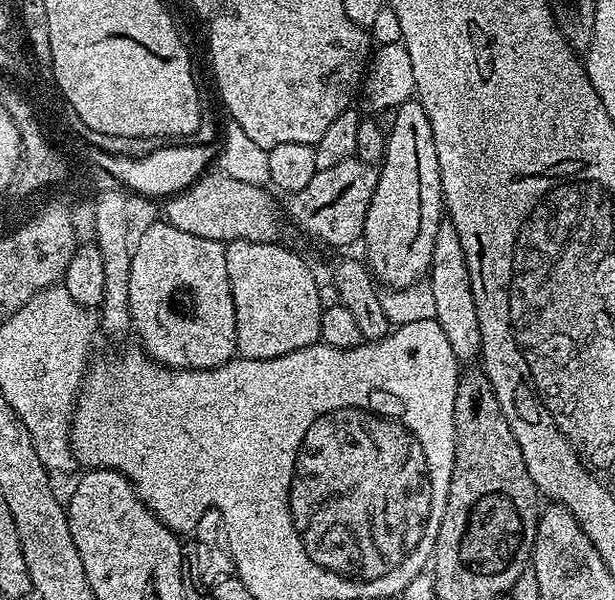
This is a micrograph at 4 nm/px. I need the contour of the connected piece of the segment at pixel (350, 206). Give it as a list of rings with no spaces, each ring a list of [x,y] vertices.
[[[354,158],[350,160],[346,160],[345,162],[337,162],[337,166],[333,166],[332,168],[320,168],[318,172],[313,174],[313,178],[310,179],[309,184],[301,188],[301,190],[297,190],[296,192],[290,193],[286,197],[287,200],[287,210],[285,206],[285,212],[291,215],[291,220],[296,224],[297,227],[300,228],[301,231],[304,232],[307,236],[312,236],[315,240],[320,240],[323,244],[328,244],[331,248],[343,248],[339,250],[347,250],[350,244],[358,245],[360,243],[361,237],[363,235],[363,227],[365,226],[365,214],[369,214],[369,202],[373,202],[373,190],[377,190],[377,178],[379,177],[379,169],[374,164],[366,164],[365,162],[361,162],[360,160],[356,160]]]

